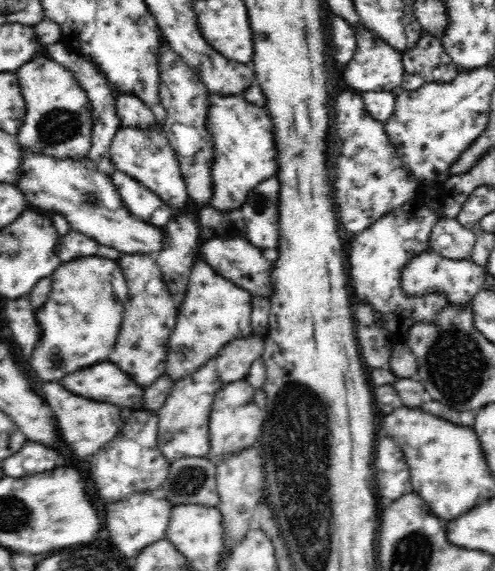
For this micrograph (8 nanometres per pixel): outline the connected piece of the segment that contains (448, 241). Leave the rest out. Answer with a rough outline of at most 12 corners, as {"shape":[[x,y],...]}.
{"shape":[[439,218],[429,235],[432,251],[470,259],[475,233],[456,218]]}

